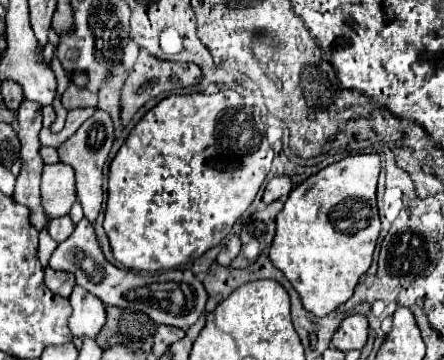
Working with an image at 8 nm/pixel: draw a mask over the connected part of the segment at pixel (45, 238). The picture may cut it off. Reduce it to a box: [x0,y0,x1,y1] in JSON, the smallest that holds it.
[39,225,57,267]

